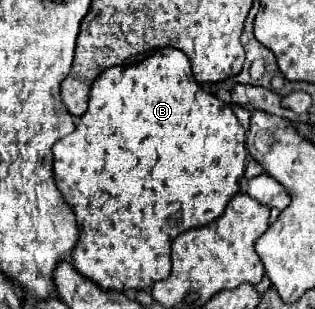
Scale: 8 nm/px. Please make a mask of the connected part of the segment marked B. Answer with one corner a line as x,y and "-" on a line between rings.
164,48
164,50
156,50
150,58
142,60
140,64
134,66
116,66
116,68
108,68
104,74
100,74
100,78
96,78
96,84
92,84
90,90
90,102
88,102
88,110
80,116
76,130
68,136
64,136
62,140
58,140
54,144
54,178
58,184
58,190
62,192
64,200
70,204
70,208
76,214
76,222
78,222
78,242
72,250
72,264
74,268
90,278
92,282
96,282
100,288
104,290
114,290
114,292
126,292
126,290
150,290
158,280
166,280
170,276
172,264
170,264
170,248
172,242
178,234
190,230
190,228
198,228
204,224
214,222
216,218
220,218
226,210
228,200
240,192
240,180
244,176
246,168
245,147
246,130
236,114
232,112
232,108
228,104
224,104
222,100
218,100
214,94
208,94
202,90
202,86
194,80
192,70
190,70
190,62
188,56
176,48

